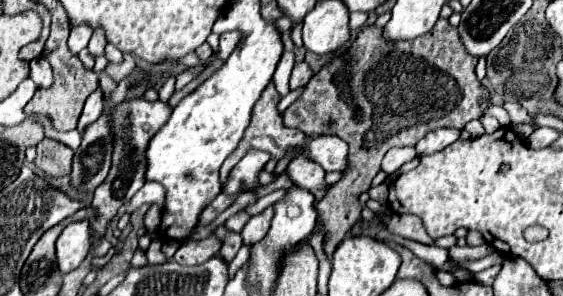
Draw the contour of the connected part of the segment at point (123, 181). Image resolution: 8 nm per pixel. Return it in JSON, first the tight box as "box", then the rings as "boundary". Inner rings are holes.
{"box":[92,98,172,236],"boundary":[[[130,98],[124,100],[124,104],[114,104],[110,110],[112,116],[112,132],[114,132],[114,152],[112,152],[112,168],[104,180],[94,192],[94,212],[96,222],[92,224],[94,232],[98,236],[104,234],[108,220],[118,212],[118,208],[128,202],[142,186],[144,186],[144,170],[146,170],[146,150],[148,140],[162,128],[164,122],[168,122],[168,116],[172,114],[172,106],[162,100],[146,100],[146,98]]]}

